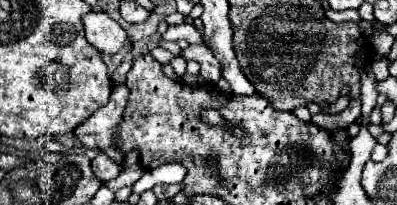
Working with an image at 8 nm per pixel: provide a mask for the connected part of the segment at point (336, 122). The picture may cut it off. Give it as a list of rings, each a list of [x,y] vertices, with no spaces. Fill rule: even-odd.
[[[350,100],[348,108],[342,110],[342,112],[336,112],[336,114],[314,114],[312,116],[312,122],[314,124],[320,124],[322,128],[328,128],[330,132],[338,132],[338,130],[346,130],[352,122],[356,122],[360,116],[360,100]]]

